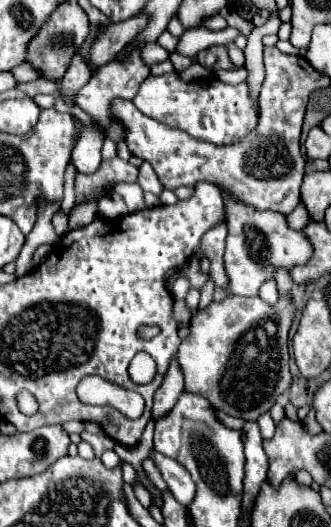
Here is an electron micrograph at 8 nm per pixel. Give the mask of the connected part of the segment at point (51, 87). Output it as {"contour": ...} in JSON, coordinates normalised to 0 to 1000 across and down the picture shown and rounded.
{"contour":[[[127,148],[127,152],[85,156],[85,159],[54,159],[54,171],[66,171],[73,178],[85,178],[91,186],[103,186],[109,178],[163,178],[163,182],[169,182],[169,175],[175,175],[175,156],[169,156],[169,152]]]}

